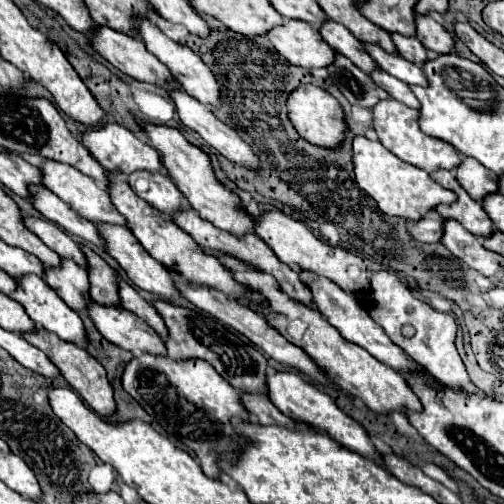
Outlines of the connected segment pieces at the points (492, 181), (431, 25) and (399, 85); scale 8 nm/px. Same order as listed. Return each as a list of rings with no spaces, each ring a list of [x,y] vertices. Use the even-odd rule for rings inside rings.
[[[464,157],[462,161],[462,169],[454,171],[458,183],[462,185],[462,189],[474,199],[474,201],[482,201],[486,195],[490,193],[498,193],[498,177],[492,177],[490,169],[478,165],[478,161],[470,161],[470,157]]]
[[[418,15],[416,17],[416,39],[426,47],[436,53],[452,53],[454,51],[454,37],[432,17]]]
[[[380,69],[374,71],[374,73],[370,73],[370,77],[372,77],[372,81],[376,85],[380,85],[384,91],[388,91],[396,101],[400,101],[400,103],[404,103],[404,105],[408,105],[412,109],[420,109],[418,99],[414,97],[414,93],[410,91],[410,87],[404,81],[396,79],[396,77],[388,75],[386,71],[380,71]]]

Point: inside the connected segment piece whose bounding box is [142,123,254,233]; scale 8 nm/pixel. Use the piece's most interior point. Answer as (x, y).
(189, 167)

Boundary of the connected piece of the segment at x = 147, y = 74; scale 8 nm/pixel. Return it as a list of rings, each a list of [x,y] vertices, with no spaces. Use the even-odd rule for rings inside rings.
[[[100,27],[98,33],[94,33],[94,37],[90,37],[90,39],[92,39],[96,51],[122,73],[126,73],[138,81],[152,83],[166,91],[182,89],[180,83],[172,77],[170,69],[164,63],[160,63],[142,45],[140,39],[128,37],[110,27]]]

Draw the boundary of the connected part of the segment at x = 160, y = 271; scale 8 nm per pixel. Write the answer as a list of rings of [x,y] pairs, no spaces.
[[[96,221],[94,225],[96,225],[96,229],[98,229],[98,235],[100,235],[102,241],[104,241],[106,253],[118,261],[118,265],[126,271],[128,279],[130,279],[136,287],[140,287],[140,289],[144,289],[144,291],[148,291],[148,293],[154,293],[154,295],[158,295],[158,297],[162,297],[162,299],[176,299],[176,297],[180,297],[178,289],[174,289],[172,273],[170,273],[164,265],[160,265],[158,261],[154,261],[154,259],[142,249],[140,243],[136,241],[136,237],[134,237],[126,227],[122,227],[122,225],[106,225],[106,223],[98,223],[98,221]]]

